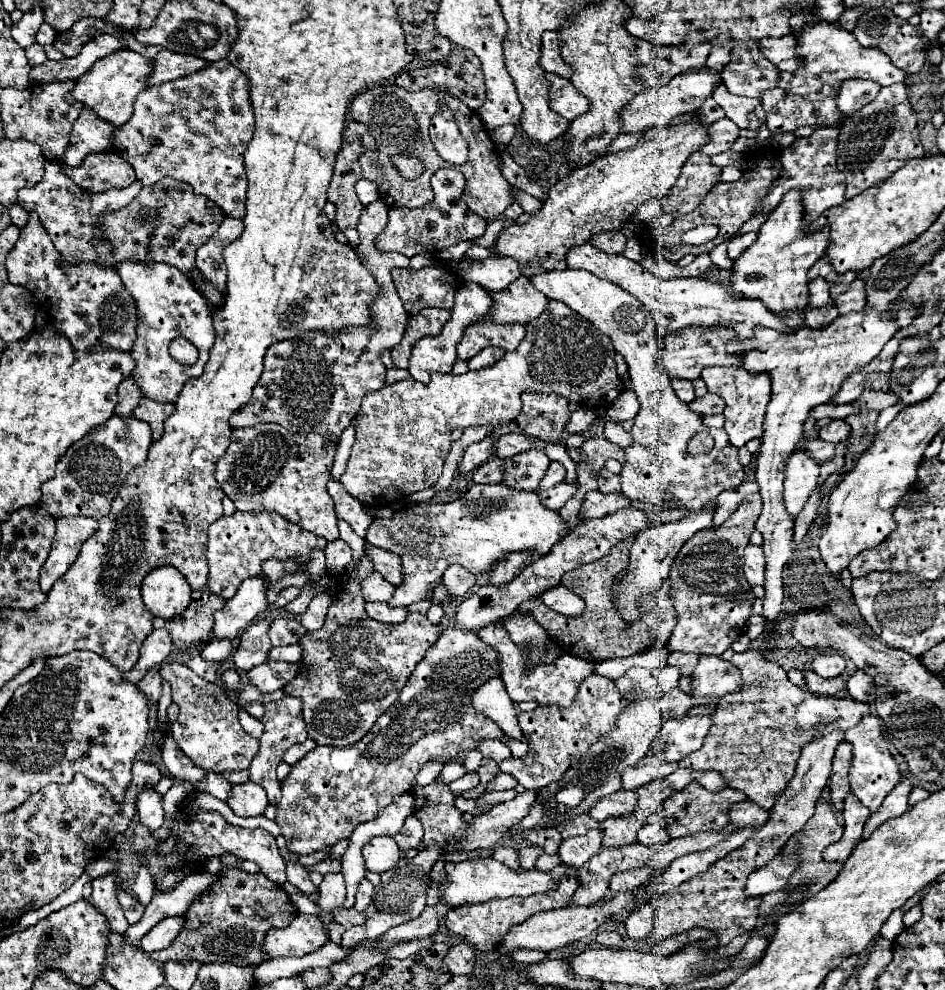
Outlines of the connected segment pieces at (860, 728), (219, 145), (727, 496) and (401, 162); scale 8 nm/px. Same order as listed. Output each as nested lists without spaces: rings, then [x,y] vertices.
[[[864,715],[862,721],[846,731],[846,741],[854,745],[854,759],[850,765],[850,789],[854,795],[858,795],[858,799],[872,811],[876,813],[880,803],[884,801],[884,797],[898,785],[900,781],[900,771],[898,771],[898,763],[892,757],[890,749],[888,749],[888,741],[882,735],[882,727],[876,715]]]
[[[228,59],[214,61],[210,67],[180,77],[158,87],[148,87],[136,97],[134,113],[126,125],[114,133],[114,153],[122,155],[136,169],[136,177],[144,185],[154,185],[162,177],[174,177],[192,185],[194,193],[210,197],[228,217],[242,219],[246,215],[246,171],[244,151],[254,135],[254,111],[250,101],[250,85],[246,75],[238,71]]]
[[[744,481],[738,489],[730,489],[730,491],[722,491],[716,499],[716,513],[714,513],[714,525],[722,525],[736,509],[738,505],[742,503],[742,499],[750,493],[756,493],[758,491],[758,485],[756,481]]]
[[[395,155],[392,157],[392,161],[394,161],[394,165],[396,165],[399,173],[405,179],[414,179],[414,177],[418,177],[418,175],[422,173],[422,169],[424,169],[424,167],[422,167],[422,163],[413,157]]]

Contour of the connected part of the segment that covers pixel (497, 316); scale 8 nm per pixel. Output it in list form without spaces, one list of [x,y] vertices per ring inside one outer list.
[[[518,277],[510,285],[510,289],[490,295],[494,299],[494,305],[484,317],[490,317],[496,323],[530,323],[548,305],[548,299],[542,297],[542,293],[534,289],[530,279],[526,277]]]

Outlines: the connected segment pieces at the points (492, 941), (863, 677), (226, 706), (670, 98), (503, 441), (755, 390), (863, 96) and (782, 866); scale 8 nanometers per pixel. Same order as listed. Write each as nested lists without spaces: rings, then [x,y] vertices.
[[[564,879],[564,881],[558,881],[556,889],[550,889],[546,893],[536,893],[536,895],[530,895],[530,897],[508,897],[508,899],[502,899],[502,901],[488,901],[488,903],[482,903],[482,905],[461,906],[451,909],[447,913],[444,925],[452,933],[456,933],[460,937],[466,937],[468,943],[474,945],[478,951],[488,953],[488,951],[494,951],[498,947],[500,939],[504,937],[504,933],[512,925],[526,921],[534,913],[566,907],[572,901],[572,895],[578,887],[580,887],[578,879]]]
[[[856,671],[856,673],[848,679],[846,689],[848,689],[850,697],[856,699],[856,701],[868,701],[868,703],[874,701],[876,689],[874,689],[874,681],[872,681],[872,677],[870,677],[868,673]]]
[[[164,663],[160,667],[160,675],[164,681],[172,685],[172,699],[180,705],[180,715],[176,723],[170,725],[172,739],[180,747],[180,751],[198,767],[214,773],[222,771],[240,771],[248,769],[252,757],[258,753],[258,741],[244,733],[238,721],[238,705],[232,703],[226,691],[198,677],[184,663]]]
[[[708,69],[700,71],[686,71],[676,75],[668,85],[660,89],[646,89],[644,93],[638,93],[632,103],[622,111],[622,129],[624,133],[636,133],[646,127],[666,127],[668,123],[674,121],[676,115],[688,113],[688,111],[698,111],[702,101],[712,95],[714,87],[720,83],[720,75],[712,73]]]
[[[520,431],[504,433],[496,443],[496,455],[498,457],[512,457],[512,455],[528,451],[528,449],[532,449],[532,437],[526,437]]]
[[[706,367],[702,371],[702,379],[710,393],[720,395],[726,401],[724,431],[730,437],[730,445],[742,447],[750,439],[762,437],[762,421],[766,415],[766,405],[770,401],[770,375],[768,373],[746,373],[744,369],[732,367]]]
[[[848,79],[840,85],[838,89],[838,97],[836,97],[836,105],[842,113],[850,115],[856,113],[858,109],[862,109],[864,105],[868,105],[870,101],[876,99],[878,91],[882,87],[878,83],[872,81],[862,81],[862,79]]]
[[[788,857],[788,859],[782,859],[782,861],[772,859],[762,869],[756,869],[754,873],[750,873],[744,893],[748,897],[760,897],[764,893],[784,889],[788,885],[788,877],[796,871],[796,867],[798,867],[796,857]]]

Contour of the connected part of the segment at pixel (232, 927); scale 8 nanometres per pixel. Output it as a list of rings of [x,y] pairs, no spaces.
[[[224,853],[220,861],[224,865],[224,873],[218,873],[218,881],[214,881],[214,885],[210,885],[210,889],[202,893],[198,901],[192,901],[190,911],[184,915],[186,921],[172,945],[150,953],[154,961],[198,961],[202,965],[234,963],[242,967],[254,967],[266,961],[266,953],[262,949],[266,933],[270,929],[288,927],[298,915],[290,897],[278,883],[266,879],[264,875],[246,873],[236,865],[238,857],[234,855]]]

